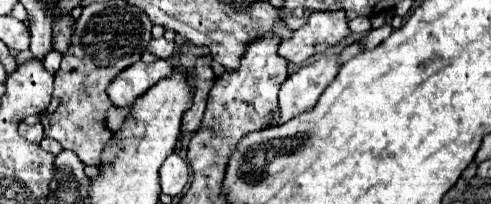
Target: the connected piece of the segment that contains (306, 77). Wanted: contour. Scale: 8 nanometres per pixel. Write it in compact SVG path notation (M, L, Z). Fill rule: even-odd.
M320 54L308 66L290 74L280 88L280 124L314 108L324 88L338 74L340 54Z

